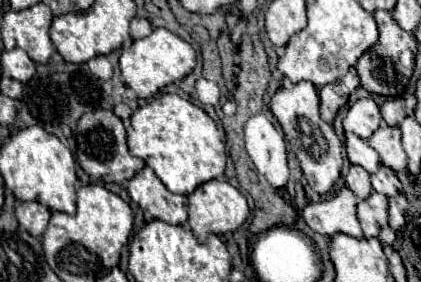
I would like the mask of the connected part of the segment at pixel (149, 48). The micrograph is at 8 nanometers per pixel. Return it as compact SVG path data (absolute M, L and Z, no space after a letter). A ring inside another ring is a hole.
M154 29L150 37L134 41L128 49L120 55L120 71L124 77L124 83L140 97L150 99L166 85L184 79L196 65L196 53L190 43L180 39L168 29Z

